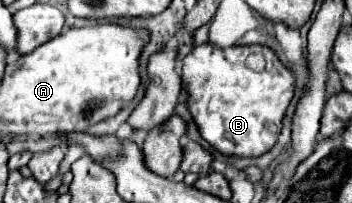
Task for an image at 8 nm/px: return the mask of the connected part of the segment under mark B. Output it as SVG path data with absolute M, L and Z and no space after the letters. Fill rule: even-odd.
M213 44L195 46L193 52L183 60L183 84L187 90L191 116L197 122L201 136L223 156L239 156L239 158L261 156L269 148L273 148L281 132L281 122L287 112L287 106L295 94L295 74L277 58L277 54L271 48L261 44L229 46L229 48L217 48ZM253 52L261 52L265 56L263 72L255 72L247 68L245 60Z

